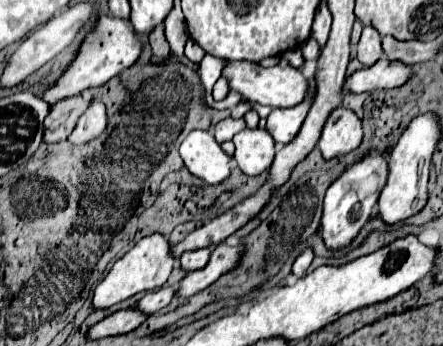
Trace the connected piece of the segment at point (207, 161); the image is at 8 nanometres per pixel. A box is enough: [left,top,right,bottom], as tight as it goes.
[181,129,231,185]

